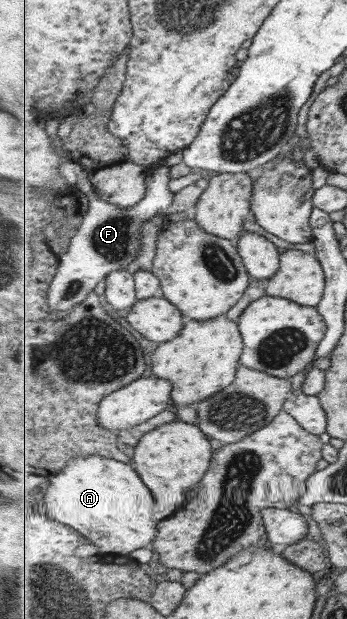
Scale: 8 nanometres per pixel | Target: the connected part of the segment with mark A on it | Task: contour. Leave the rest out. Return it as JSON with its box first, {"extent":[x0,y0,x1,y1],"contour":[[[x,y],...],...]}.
{"extent":[45,456,158,556],"contour":[[[101,456],[70,457],[70,463],[58,474],[49,476],[51,485],[45,492],[48,515],[79,531],[88,541],[99,547],[100,554],[128,556],[138,549],[149,548],[158,537],[158,523],[154,519],[156,499],[131,462],[120,462]]]}

